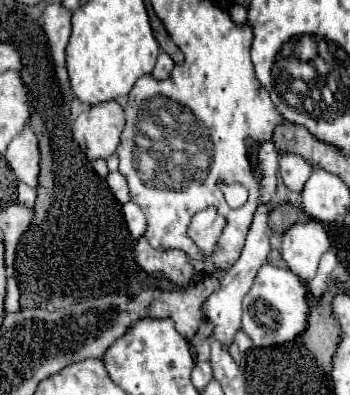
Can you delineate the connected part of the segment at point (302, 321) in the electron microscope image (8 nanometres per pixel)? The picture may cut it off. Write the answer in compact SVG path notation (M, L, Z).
M266 263L252 285L252 289L244 297L244 315L242 329L252 339L254 347L270 347L292 341L308 327L308 301L306 301L306 285L288 269L274 267Z

